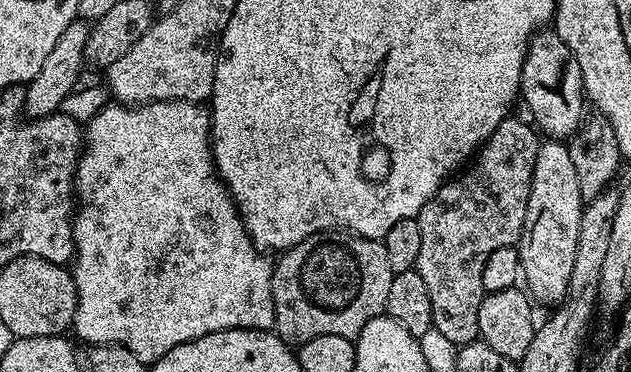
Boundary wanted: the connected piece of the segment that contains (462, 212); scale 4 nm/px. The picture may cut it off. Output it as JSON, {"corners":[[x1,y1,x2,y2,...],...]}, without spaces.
{"corners":[[516,116,504,118,476,151,468,169,441,185,416,216,421,247,415,269,431,295,433,329,443,332,458,348,479,338,479,304,486,296,483,264,487,264,487,256,495,248,517,246,525,230,531,176,542,143,538,131,525,122]]}

